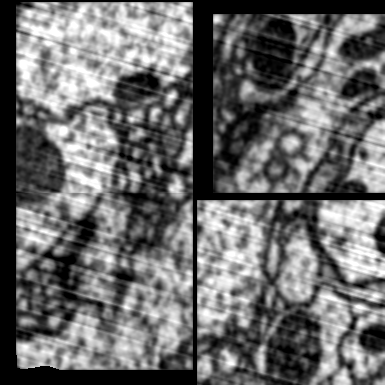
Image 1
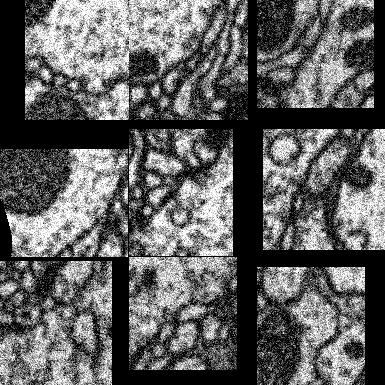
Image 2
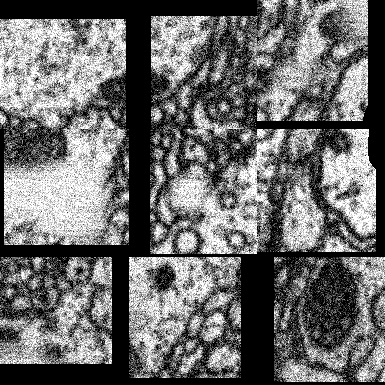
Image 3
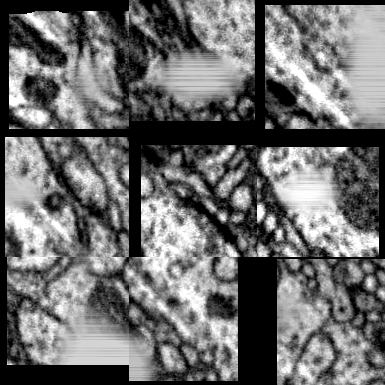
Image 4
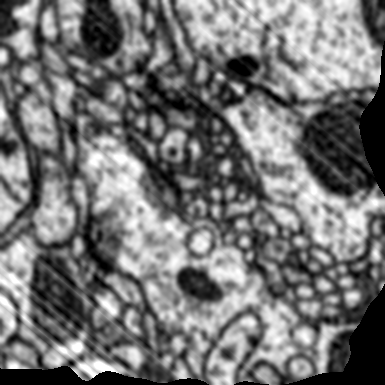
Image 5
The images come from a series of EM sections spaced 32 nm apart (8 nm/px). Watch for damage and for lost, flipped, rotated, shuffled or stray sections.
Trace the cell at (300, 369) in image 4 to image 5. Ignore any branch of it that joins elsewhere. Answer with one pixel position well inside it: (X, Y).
(220, 369)

